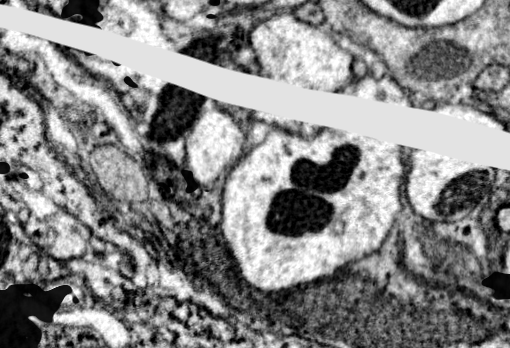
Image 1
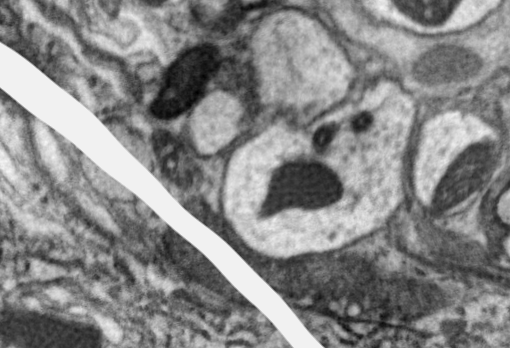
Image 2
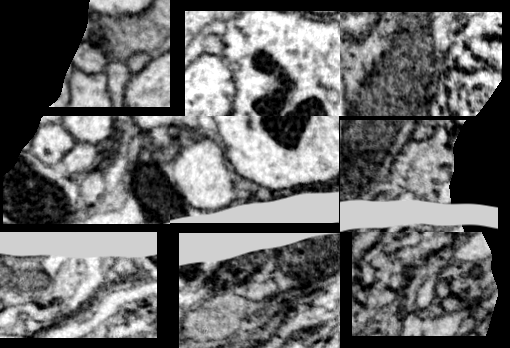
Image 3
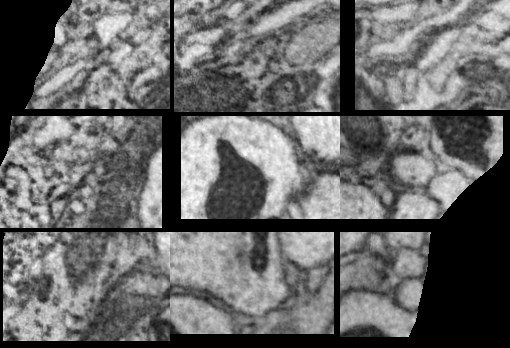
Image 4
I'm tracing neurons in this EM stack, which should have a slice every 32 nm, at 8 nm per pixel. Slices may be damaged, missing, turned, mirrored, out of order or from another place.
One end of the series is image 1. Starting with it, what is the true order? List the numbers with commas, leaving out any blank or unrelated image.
1, 3, 2, 4

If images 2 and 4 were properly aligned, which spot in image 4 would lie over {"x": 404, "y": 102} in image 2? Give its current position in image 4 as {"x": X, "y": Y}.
{"x": 258, "y": 306}

